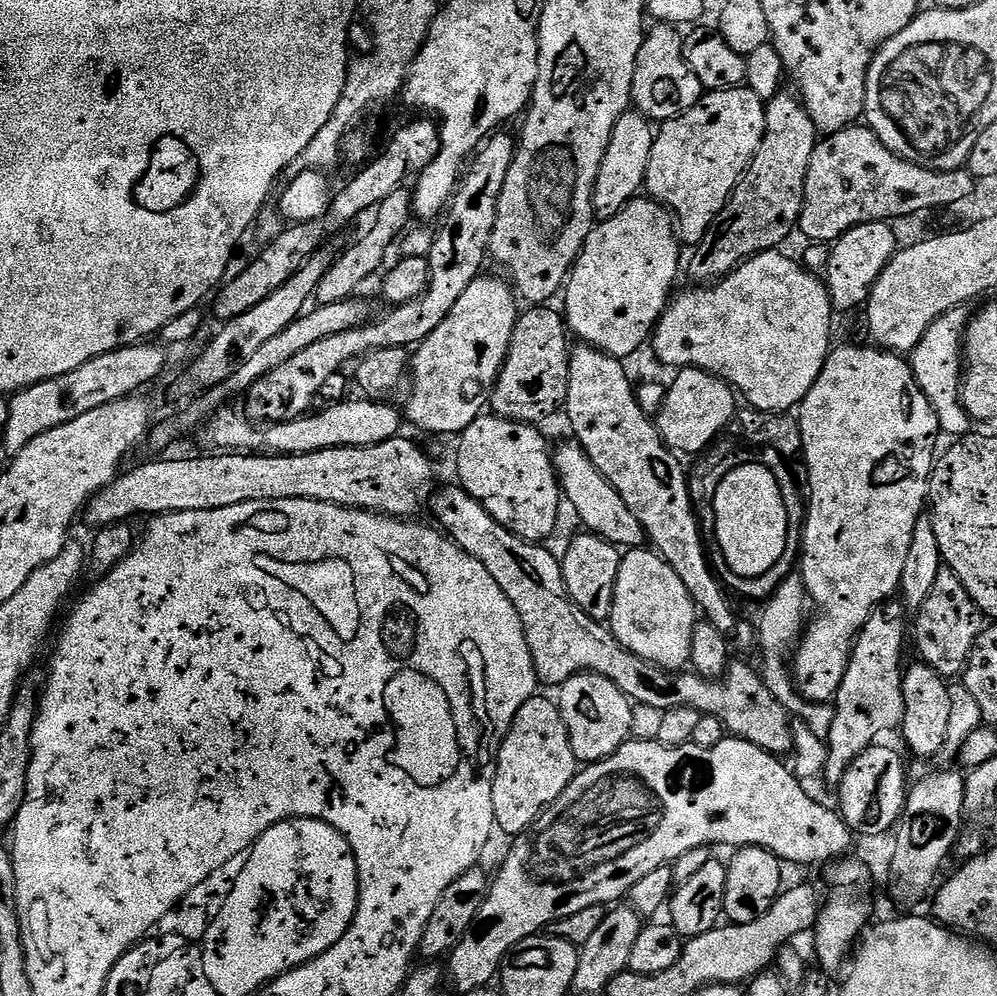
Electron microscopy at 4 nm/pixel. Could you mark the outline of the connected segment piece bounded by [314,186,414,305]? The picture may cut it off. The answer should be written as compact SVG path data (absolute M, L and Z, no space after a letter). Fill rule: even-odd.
M403 186L384 198L375 209L374 217L376 218L370 230L343 255L340 254L328 269L316 289L315 301L321 305L351 299L357 293L355 291L381 268L394 240L396 238L398 240L407 231L408 222L413 214L414 194L409 187Z

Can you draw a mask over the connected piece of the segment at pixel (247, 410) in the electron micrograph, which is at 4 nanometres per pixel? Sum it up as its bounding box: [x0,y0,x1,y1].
[243,130,517,426]

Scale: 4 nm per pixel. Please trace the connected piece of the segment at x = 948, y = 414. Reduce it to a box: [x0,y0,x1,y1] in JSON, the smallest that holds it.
[910,307,974,438]

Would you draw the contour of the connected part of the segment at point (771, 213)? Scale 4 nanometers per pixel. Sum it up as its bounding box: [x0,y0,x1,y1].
[686,90,818,282]

